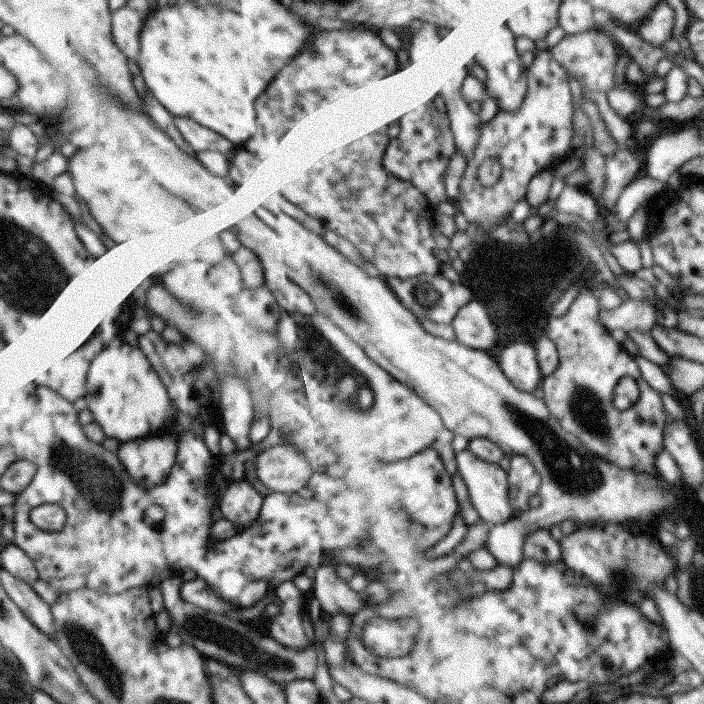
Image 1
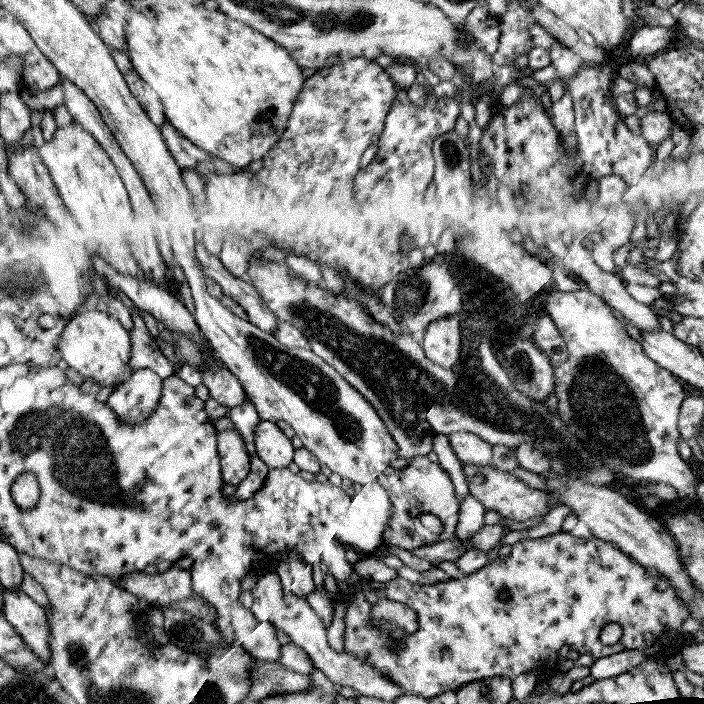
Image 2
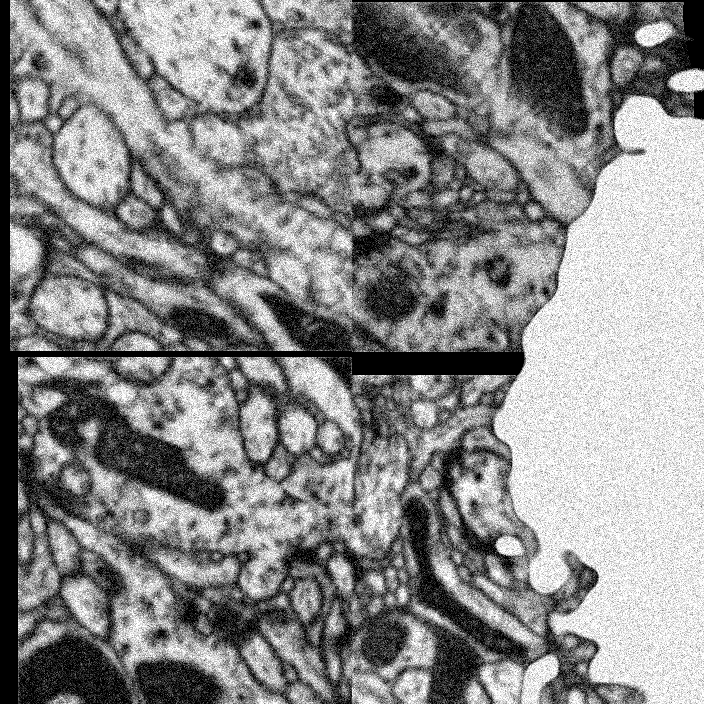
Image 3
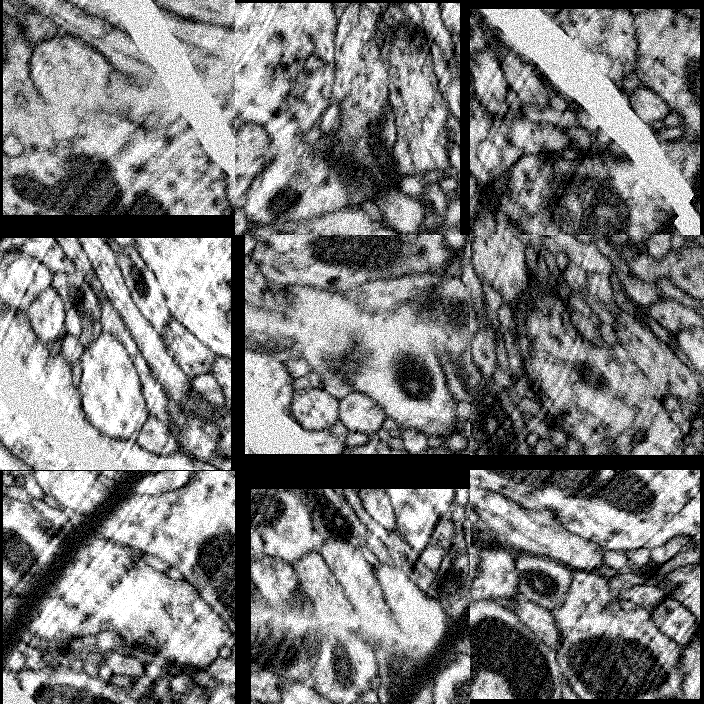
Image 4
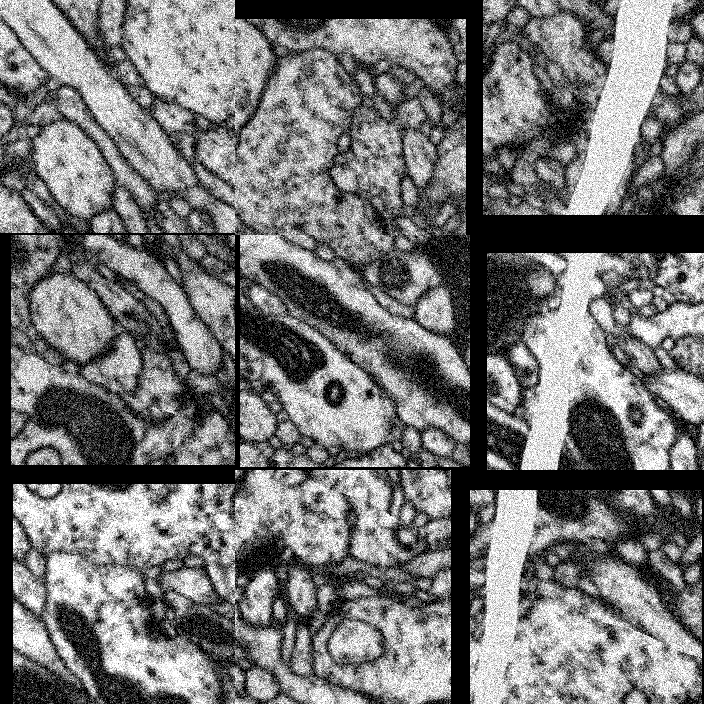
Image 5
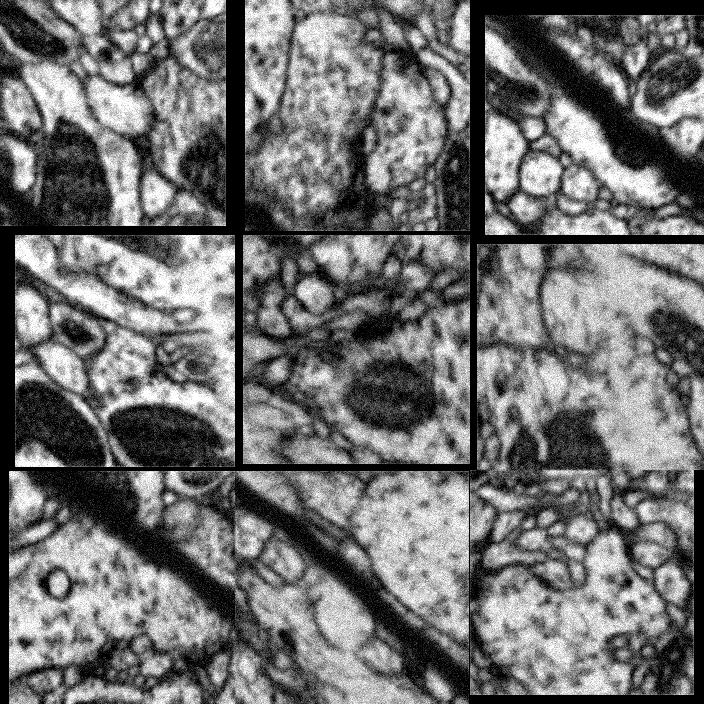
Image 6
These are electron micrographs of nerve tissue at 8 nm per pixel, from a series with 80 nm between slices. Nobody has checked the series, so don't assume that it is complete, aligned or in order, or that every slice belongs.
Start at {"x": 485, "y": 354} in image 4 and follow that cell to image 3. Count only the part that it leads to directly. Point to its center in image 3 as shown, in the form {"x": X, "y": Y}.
{"x": 421, "y": 446}

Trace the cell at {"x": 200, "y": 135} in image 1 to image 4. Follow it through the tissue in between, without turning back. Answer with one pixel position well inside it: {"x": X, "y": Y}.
{"x": 183, "y": 347}

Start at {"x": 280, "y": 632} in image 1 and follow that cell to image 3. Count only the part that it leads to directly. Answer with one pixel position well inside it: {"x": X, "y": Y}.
{"x": 306, "y": 598}

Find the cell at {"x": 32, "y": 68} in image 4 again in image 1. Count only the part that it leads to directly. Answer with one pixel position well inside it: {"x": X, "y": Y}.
{"x": 120, "y": 388}

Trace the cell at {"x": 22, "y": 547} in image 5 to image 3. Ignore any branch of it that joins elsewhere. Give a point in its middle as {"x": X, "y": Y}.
{"x": 66, "y": 552}

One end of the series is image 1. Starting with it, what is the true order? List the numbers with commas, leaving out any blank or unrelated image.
1, 5, 2, 3, 6, 4

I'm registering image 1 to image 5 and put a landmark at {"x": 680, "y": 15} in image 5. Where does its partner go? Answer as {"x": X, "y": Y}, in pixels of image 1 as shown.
{"x": 669, "y": 26}

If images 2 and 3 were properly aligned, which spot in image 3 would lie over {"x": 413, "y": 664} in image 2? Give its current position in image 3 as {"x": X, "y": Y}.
{"x": 408, "y": 322}

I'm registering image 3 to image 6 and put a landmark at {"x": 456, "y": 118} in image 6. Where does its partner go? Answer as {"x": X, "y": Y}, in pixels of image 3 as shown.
{"x": 412, "y": 478}

